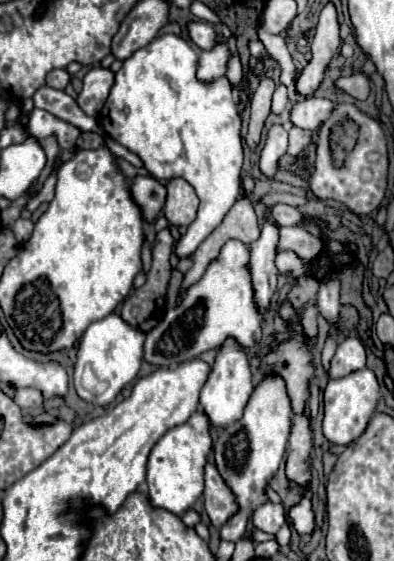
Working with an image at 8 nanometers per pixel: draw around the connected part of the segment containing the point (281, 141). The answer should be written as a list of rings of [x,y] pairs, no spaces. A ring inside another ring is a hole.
[[[274,125],[268,131],[266,145],[260,153],[260,169],[262,169],[264,175],[276,173],[276,163],[286,153],[286,149],[288,149],[288,133],[284,131],[282,125]]]

